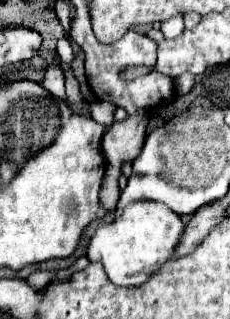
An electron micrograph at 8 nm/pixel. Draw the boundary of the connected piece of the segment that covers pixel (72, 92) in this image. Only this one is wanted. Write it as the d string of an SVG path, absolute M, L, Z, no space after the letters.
M63 62L61 64L61 70L63 70L63 76L65 76L65 88L67 88L67 98L69 102L75 106L73 112L79 112L81 104L83 104L83 98L79 94L79 84L77 84L77 78L73 76L73 70L71 70L71 64Z

